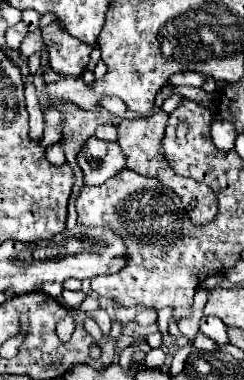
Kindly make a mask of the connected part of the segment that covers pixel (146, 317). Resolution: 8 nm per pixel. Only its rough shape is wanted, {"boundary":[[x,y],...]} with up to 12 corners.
{"boundary":[[142,309],[135,317],[142,326],[157,321],[157,311]]}

